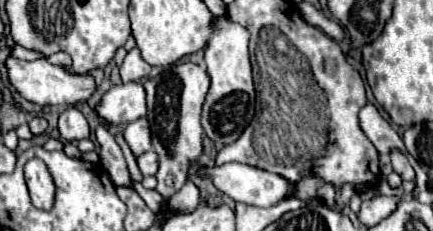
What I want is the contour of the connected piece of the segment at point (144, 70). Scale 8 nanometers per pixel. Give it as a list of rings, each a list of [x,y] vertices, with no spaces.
[[[134,47],[132,51],[128,51],[128,55],[124,57],[124,63],[120,65],[120,75],[122,75],[122,81],[128,83],[128,81],[140,81],[144,77],[148,77],[150,73],[150,65],[142,59],[142,55],[138,53],[138,47]]]

